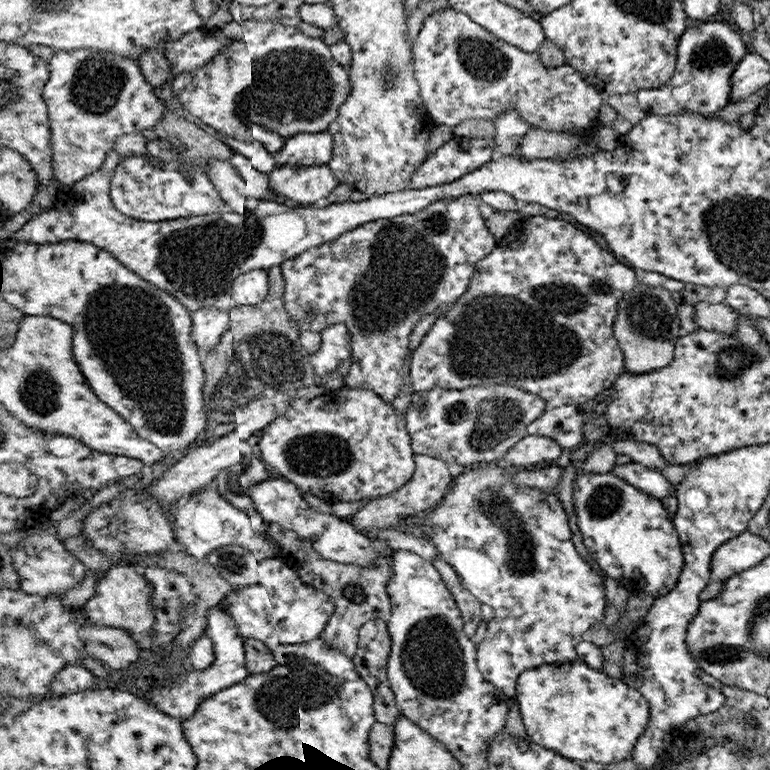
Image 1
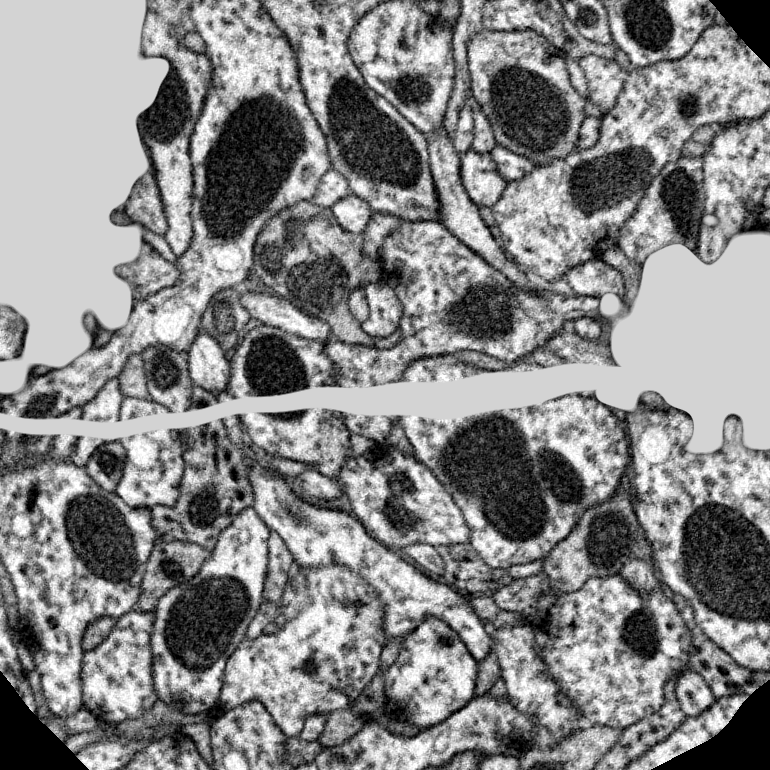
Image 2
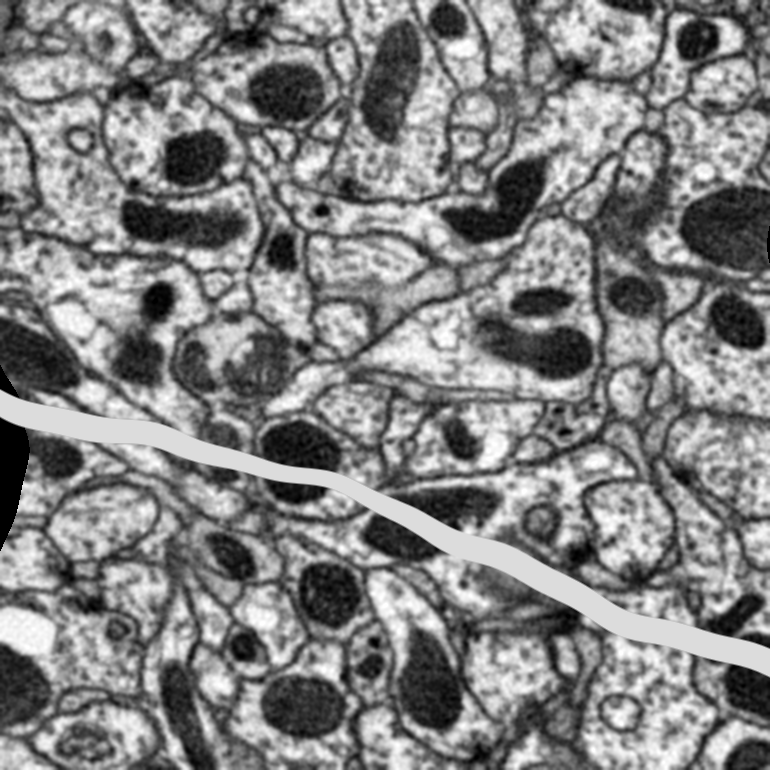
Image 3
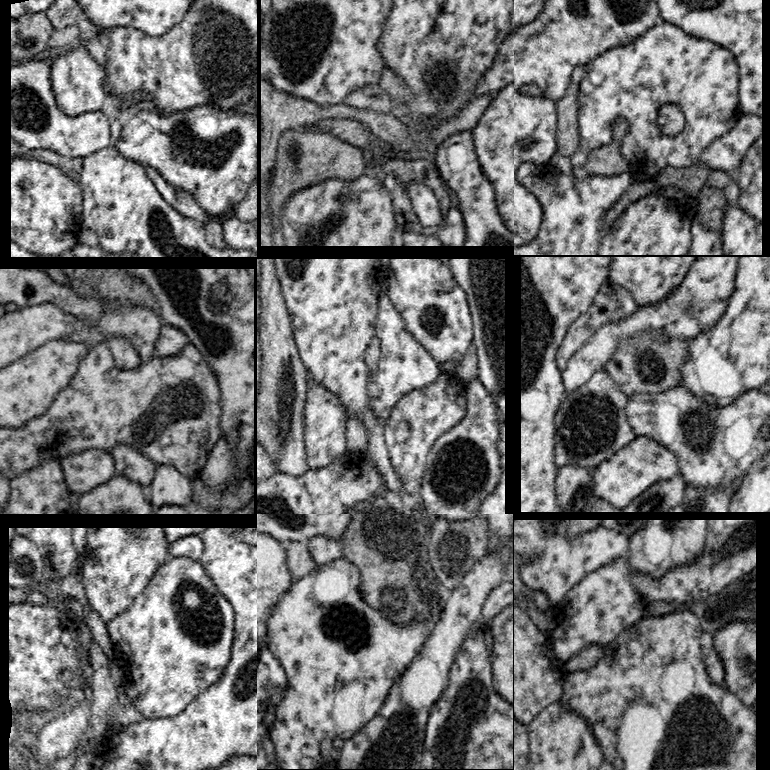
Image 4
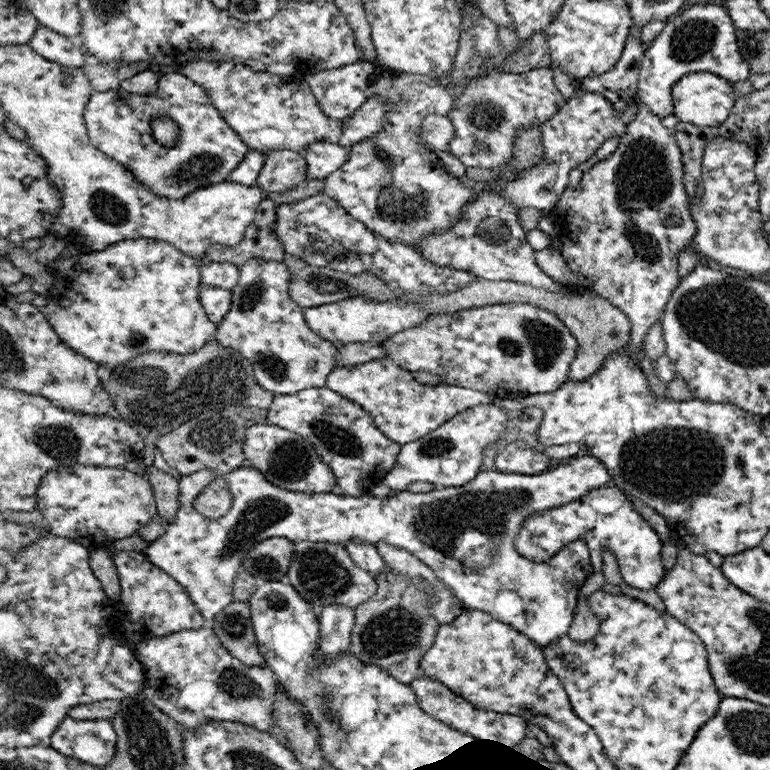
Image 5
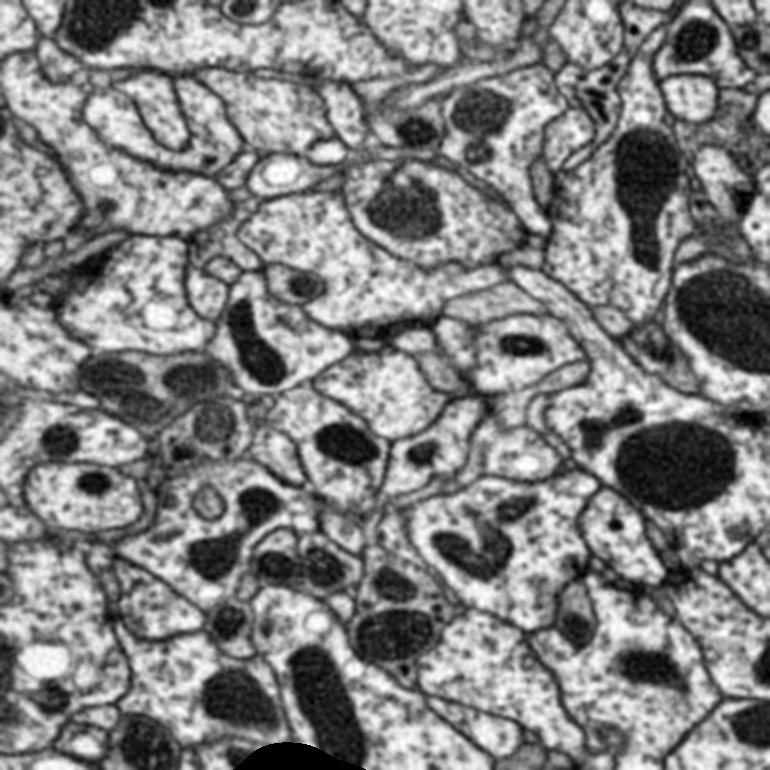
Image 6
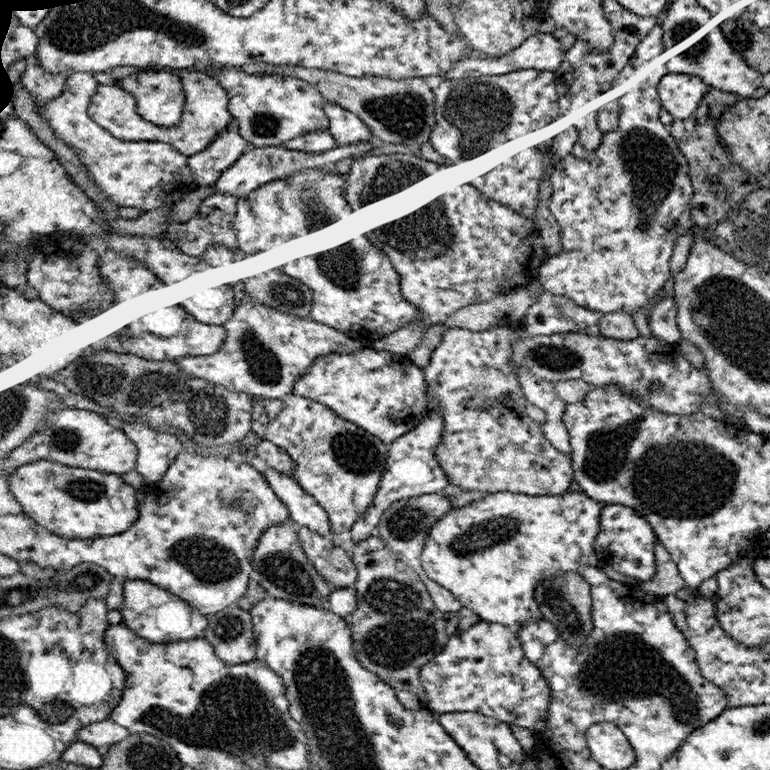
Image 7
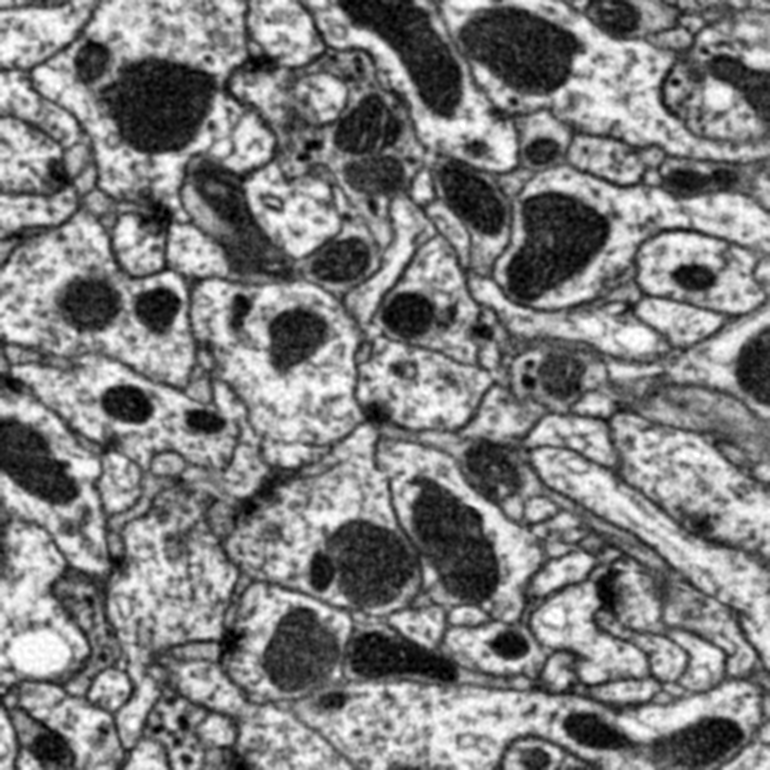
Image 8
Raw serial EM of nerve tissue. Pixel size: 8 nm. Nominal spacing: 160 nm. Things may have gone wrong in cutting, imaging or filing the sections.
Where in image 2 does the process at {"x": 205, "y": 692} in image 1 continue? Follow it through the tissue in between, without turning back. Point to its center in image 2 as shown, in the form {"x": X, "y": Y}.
{"x": 103, "y": 415}

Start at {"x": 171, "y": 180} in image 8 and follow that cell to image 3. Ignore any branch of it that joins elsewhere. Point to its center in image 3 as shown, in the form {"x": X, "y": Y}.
{"x": 648, "y": 656}

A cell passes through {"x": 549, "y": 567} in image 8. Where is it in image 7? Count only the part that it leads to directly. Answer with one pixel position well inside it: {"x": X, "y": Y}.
{"x": 261, "y": 166}

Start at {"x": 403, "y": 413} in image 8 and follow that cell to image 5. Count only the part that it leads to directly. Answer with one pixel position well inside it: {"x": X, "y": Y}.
{"x": 406, "y": 411}

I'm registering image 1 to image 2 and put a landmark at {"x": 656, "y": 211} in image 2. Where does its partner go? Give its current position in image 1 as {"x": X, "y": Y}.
{"x": 444, "y": 64}

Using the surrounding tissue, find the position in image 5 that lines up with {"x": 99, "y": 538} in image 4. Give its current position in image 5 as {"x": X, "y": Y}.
{"x": 272, "y": 79}

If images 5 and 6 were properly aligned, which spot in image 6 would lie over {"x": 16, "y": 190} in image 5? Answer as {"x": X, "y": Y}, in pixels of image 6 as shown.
{"x": 16, "y": 190}

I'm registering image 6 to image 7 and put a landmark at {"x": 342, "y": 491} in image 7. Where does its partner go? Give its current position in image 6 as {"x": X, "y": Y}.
{"x": 339, "y": 485}

